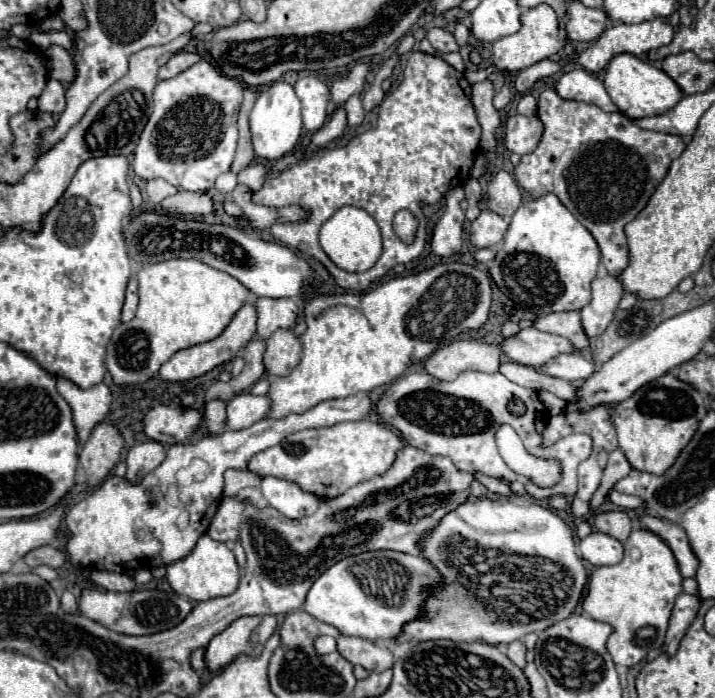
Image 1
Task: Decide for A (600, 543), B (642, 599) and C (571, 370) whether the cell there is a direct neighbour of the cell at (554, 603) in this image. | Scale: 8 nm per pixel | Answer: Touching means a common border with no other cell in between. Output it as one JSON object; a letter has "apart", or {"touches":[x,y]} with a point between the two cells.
{"A":{"touches":[578,551]},"B":{"touches":[584,590]},"C":"apart"}

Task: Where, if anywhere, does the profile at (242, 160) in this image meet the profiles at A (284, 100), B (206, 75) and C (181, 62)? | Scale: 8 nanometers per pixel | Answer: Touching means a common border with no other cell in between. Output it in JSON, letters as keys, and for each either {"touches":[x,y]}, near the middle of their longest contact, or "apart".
{"A":{"touches":[250,129]},"B":{"touches":[237,128]},"C":"apart"}

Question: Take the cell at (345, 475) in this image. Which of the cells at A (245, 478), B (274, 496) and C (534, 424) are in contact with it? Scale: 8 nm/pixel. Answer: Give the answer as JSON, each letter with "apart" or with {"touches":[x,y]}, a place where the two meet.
{"A":{"touches":[254,473]},"B":{"touches":[296,484]},"C":{"touches":[396,430]}}

